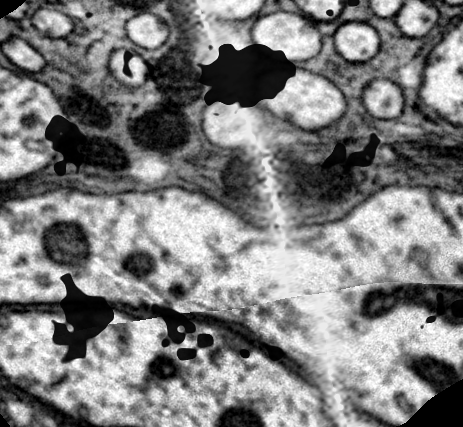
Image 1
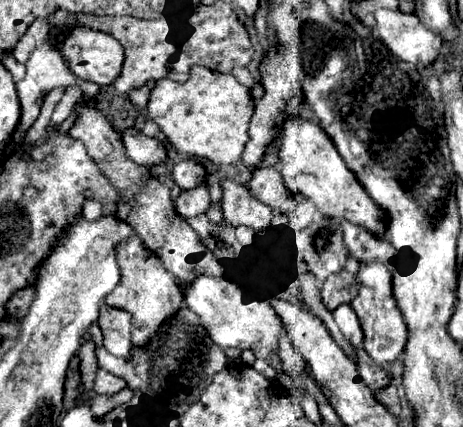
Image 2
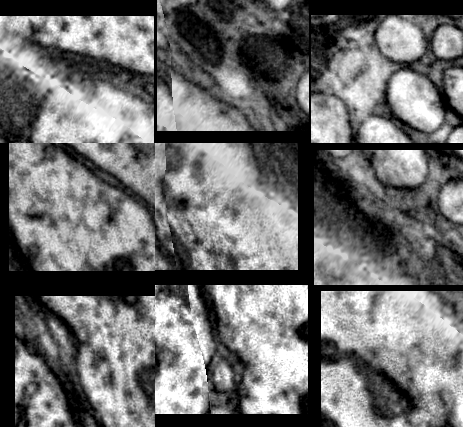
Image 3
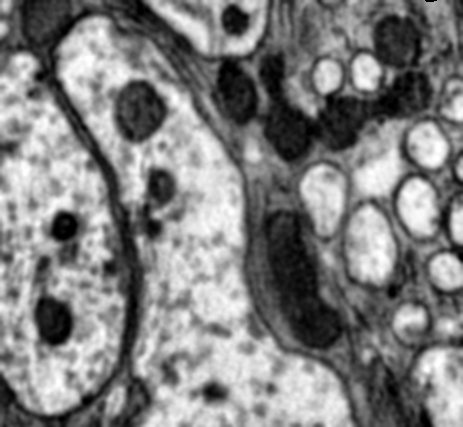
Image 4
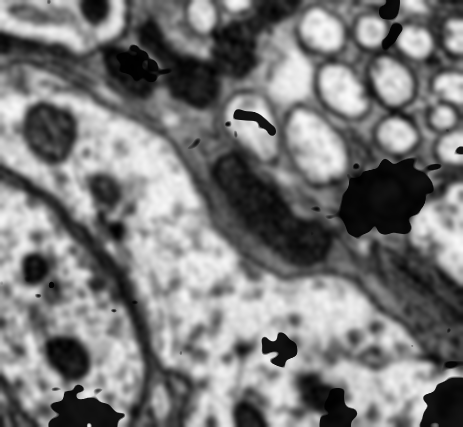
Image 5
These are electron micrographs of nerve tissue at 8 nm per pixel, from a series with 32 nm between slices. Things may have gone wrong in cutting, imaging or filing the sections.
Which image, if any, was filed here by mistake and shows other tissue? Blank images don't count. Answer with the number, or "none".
2

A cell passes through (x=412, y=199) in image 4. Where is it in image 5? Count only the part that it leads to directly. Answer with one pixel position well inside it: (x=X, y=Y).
(x=340, y=88)

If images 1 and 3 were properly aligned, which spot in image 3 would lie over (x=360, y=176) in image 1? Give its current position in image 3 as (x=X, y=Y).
(x=393, y=249)

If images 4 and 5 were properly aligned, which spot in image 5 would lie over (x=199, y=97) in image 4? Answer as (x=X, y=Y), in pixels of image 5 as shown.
(x=97, y=92)

